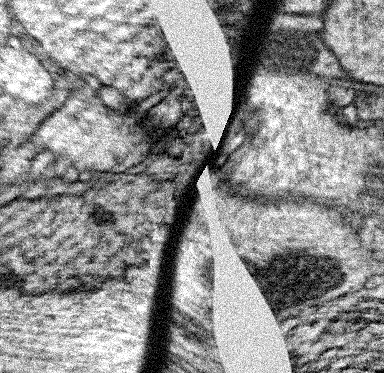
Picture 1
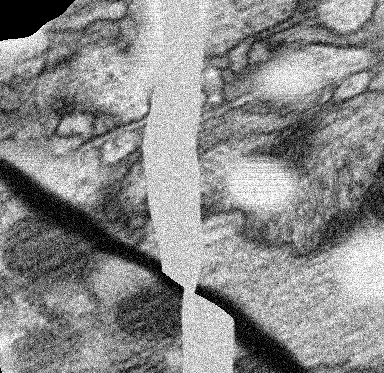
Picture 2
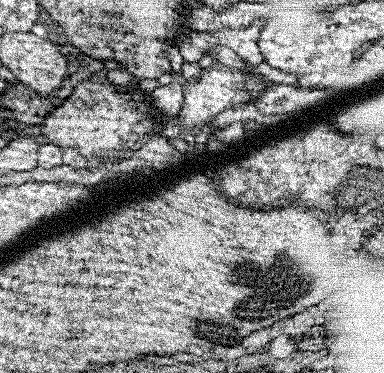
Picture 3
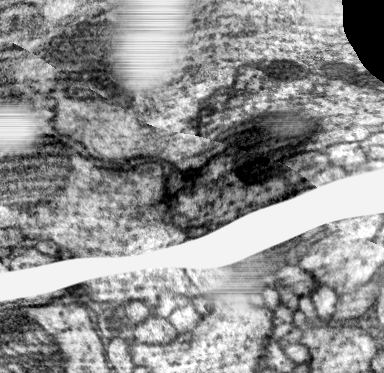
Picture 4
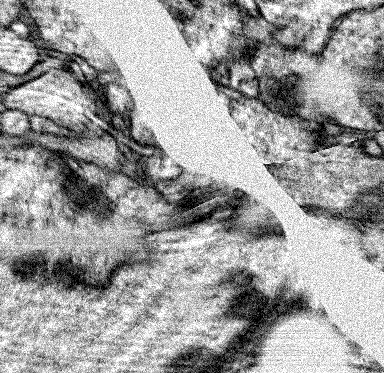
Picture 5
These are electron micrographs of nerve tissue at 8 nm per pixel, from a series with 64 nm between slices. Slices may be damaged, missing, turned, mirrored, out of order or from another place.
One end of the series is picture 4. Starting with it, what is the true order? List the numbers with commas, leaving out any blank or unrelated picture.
4, 2, 5, 3, 1

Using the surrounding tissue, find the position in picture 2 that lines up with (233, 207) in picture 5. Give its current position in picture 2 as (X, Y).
(125, 225)

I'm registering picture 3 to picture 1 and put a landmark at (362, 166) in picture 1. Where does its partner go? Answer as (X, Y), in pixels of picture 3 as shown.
(351, 167)

